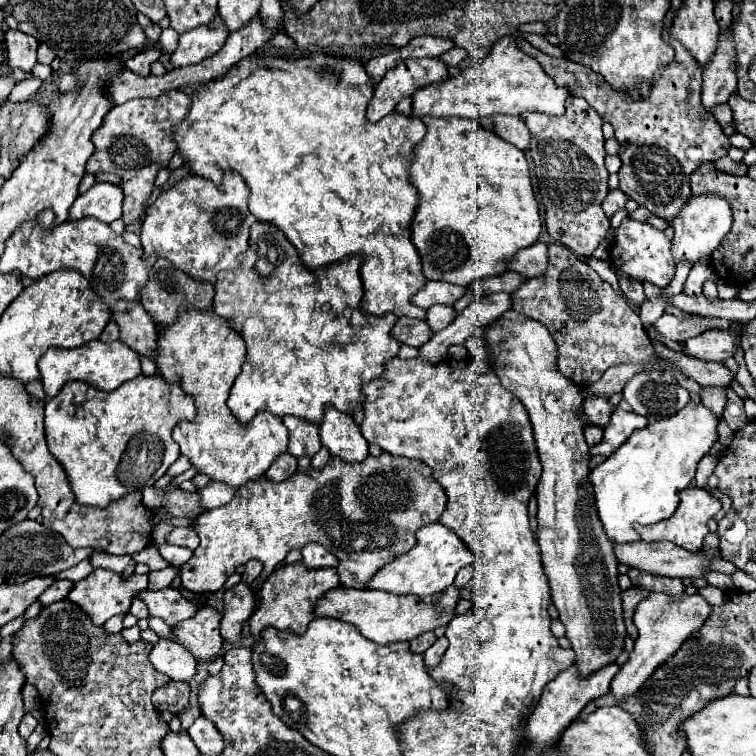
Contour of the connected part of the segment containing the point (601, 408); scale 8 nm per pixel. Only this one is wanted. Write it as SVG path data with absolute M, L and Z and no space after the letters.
M590 396L588 400L584 400L584 412L588 416L588 420L600 428L606 428L610 422L610 414L612 414L614 406L608 402L608 398L602 396Z

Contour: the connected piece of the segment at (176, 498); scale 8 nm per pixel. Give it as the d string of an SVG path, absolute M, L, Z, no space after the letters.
M170 488L164 500L164 508L176 518L188 518L194 522L206 510L200 504L200 492L182 492L180 488Z

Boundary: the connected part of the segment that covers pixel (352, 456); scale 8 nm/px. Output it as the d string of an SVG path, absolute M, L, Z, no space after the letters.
M326 408L324 422L320 426L320 440L328 452L344 462L362 462L368 456L368 442L362 438L360 428L350 414Z

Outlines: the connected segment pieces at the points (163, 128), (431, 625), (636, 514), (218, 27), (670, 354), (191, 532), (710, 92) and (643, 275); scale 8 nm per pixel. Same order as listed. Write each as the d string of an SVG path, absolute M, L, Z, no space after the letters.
M180 90L166 92L158 98L134 98L126 104L114 106L106 116L102 126L92 134L94 154L86 164L86 172L114 172L120 176L120 188L124 192L122 220L126 226L144 220L144 204L152 196L154 180L160 168L166 168L178 150L174 142L174 130L190 112L190 96Z
M448 586L446 590L438 592L438 596L414 596L414 594L404 596L404 594L390 594L384 590L334 588L318 602L316 614L350 622L358 626L366 638L378 644L390 644L400 640L410 642L428 630L446 626L456 616L456 604L458 604L458 588L454 586Z
M690 402L682 412L650 422L646 428L634 432L626 444L590 472L598 518L612 542L636 542L640 536L634 524L662 522L676 512L680 488L690 486L700 458L718 440L716 424L718 418L708 408Z
M216 20L210 26L198 26L180 36L178 48L172 52L172 66L190 66L198 64L210 56L214 56L226 42L226 28L222 28L222 20Z
M652 342L658 356L666 358L666 360L672 360L680 366L680 370L690 376L692 380L696 380L698 384L702 386L708 386L708 388L714 388L714 386L726 386L734 380L734 372L730 372L724 364L716 364L716 362L702 362L702 360L694 360L694 358L688 358L680 352L674 352L666 346L658 346L656 342Z
M190 524L190 526L174 528L174 530L166 536L166 540L168 540L170 544L186 546L186 548L190 548L190 550L194 550L194 548L198 546L198 534L196 534L196 530L194 530L192 524Z
M720 34L720 44L710 64L704 68L702 82L702 104L708 114L714 114L714 108L726 104L730 94L736 92L736 70L734 70L734 42L728 34Z
M626 218L616 232L616 244L610 252L610 260L616 270L632 276L634 280L648 280L660 288L666 288L674 276L674 264L670 264L670 240L662 230L656 230L650 224L636 222Z

